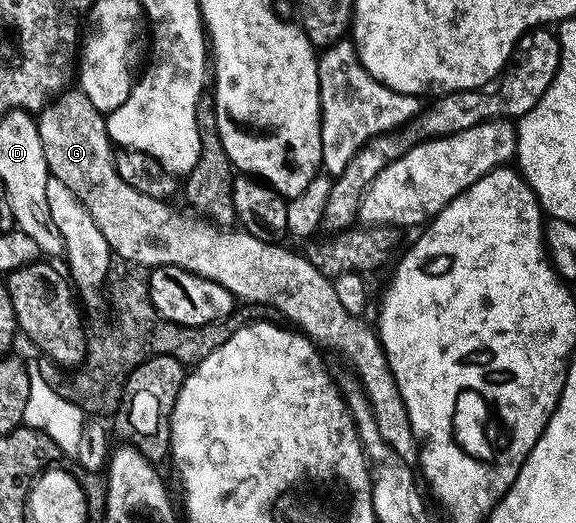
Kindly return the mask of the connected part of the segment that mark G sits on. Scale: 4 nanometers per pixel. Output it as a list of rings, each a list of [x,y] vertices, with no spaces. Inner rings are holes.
[[[79,90],[61,92],[52,103],[44,107],[43,112],[39,113],[36,125],[42,138],[42,154],[46,154],[46,166],[51,179],[62,182],[62,186],[70,186],[78,202],[86,206],[90,218],[94,218],[98,230],[102,230],[102,238],[106,238],[113,253],[135,264],[143,264],[149,270],[162,266],[178,266],[202,278],[210,278],[226,286],[226,290],[230,290],[237,301],[249,300],[248,304],[252,306],[265,304],[269,309],[277,308],[289,320],[285,320],[289,325],[295,326],[321,349],[329,348],[332,352],[341,352],[345,362],[360,375],[359,387],[368,397],[374,422],[378,424],[378,434],[382,434],[382,438],[388,443],[390,450],[398,454],[398,458],[402,458],[411,466],[417,463],[418,449],[410,418],[406,414],[402,394],[394,382],[394,374],[380,344],[380,337],[369,321],[367,324],[367,319],[346,314],[346,309],[342,307],[338,293],[332,285],[333,277],[322,274],[322,270],[318,270],[308,261],[307,255],[300,253],[299,256],[298,253],[283,248],[285,246],[283,243],[267,244],[243,230],[221,230],[203,219],[187,220],[178,209],[171,208],[173,206],[171,203],[150,198],[134,190],[134,186],[122,182],[116,169],[114,145],[112,139],[108,137],[105,113],[97,110],[94,102],[90,102],[90,98],[86,98],[84,92]]]

